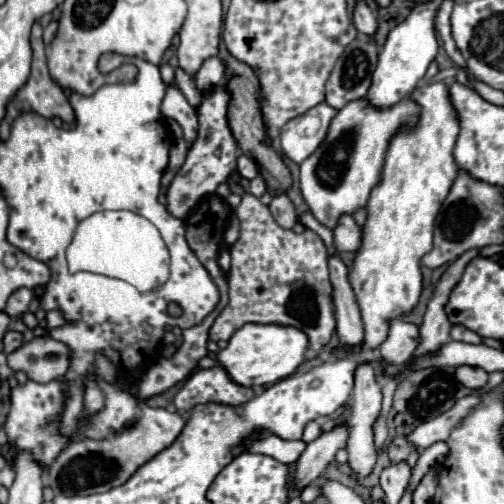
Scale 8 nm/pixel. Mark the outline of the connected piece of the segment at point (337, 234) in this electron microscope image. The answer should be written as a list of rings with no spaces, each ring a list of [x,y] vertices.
[[[343,214],[333,230],[333,242],[339,252],[357,252],[361,246],[361,228],[355,224],[353,216]]]

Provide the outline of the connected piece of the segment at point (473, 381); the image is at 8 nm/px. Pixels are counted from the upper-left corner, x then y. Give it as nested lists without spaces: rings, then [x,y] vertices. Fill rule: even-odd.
[[[457,366],[455,368],[455,378],[463,386],[467,386],[471,390],[477,390],[477,388],[483,388],[487,384],[489,374],[483,368],[477,368],[477,366]]]

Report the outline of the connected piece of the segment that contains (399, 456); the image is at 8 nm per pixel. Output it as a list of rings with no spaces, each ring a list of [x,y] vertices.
[[[399,436],[399,438],[395,438],[395,440],[389,444],[387,454],[389,454],[389,460],[395,464],[395,462],[405,460],[411,450],[413,450],[413,448],[409,448],[409,442],[407,442],[403,436]]]

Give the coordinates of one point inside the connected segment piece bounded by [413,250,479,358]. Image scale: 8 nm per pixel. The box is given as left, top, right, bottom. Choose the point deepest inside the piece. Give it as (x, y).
(435, 329)

